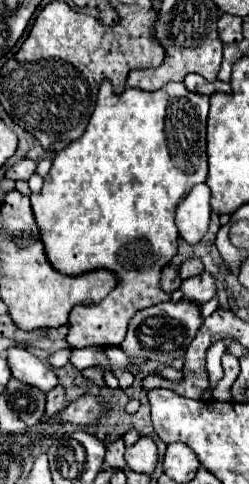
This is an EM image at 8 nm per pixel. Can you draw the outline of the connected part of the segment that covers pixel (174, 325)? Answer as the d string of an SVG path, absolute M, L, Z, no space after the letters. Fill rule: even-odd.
M182 298L180 302L162 302L162 304L150 306L132 318L126 340L124 344L120 344L120 348L128 356L148 356L150 360L156 360L164 366L174 366L182 370L186 348L190 346L198 328L202 326L200 310L202 310L200 304L186 298Z

